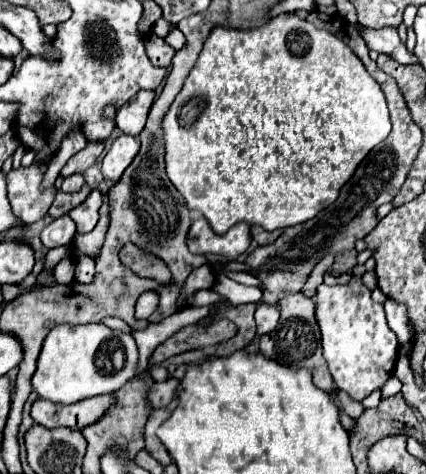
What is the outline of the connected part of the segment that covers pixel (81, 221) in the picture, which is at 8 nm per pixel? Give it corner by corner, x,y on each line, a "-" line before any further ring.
91,190
89,198
79,206
79,208
73,208
69,212
71,220
75,222
77,226
77,234
87,234
95,228
97,220
99,220
99,208
103,204
103,196
99,190

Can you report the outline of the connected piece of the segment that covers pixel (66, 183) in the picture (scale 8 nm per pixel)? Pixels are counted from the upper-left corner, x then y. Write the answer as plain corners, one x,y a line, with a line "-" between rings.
71,174
69,178
63,180
61,190
63,190
63,192
79,192
83,184
85,184
85,178
83,178
81,174

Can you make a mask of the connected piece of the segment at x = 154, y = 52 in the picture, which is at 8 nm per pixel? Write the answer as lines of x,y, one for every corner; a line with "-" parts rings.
149,34
145,38
145,46
147,46
147,56
155,66
165,66
165,68
171,66
175,50
163,38
159,38
155,34

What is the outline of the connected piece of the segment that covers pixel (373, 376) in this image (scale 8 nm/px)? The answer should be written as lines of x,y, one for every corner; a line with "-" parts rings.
351,276
347,284
335,284
335,286
321,284
313,302
315,302
315,318
321,330
323,356
329,364
329,370
337,388
347,392
353,400
359,400
359,402
367,398
371,392
381,390
387,378
393,374
393,368
397,362
397,338
387,326
383,304
373,302
371,290
361,282
361,276

